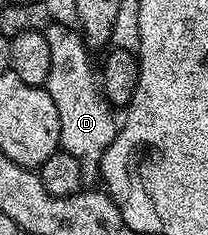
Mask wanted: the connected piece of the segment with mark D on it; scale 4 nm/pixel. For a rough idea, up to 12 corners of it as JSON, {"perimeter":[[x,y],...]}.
{"perimeter":[[74,27],[44,31],[62,152],[100,178],[117,121]]}

